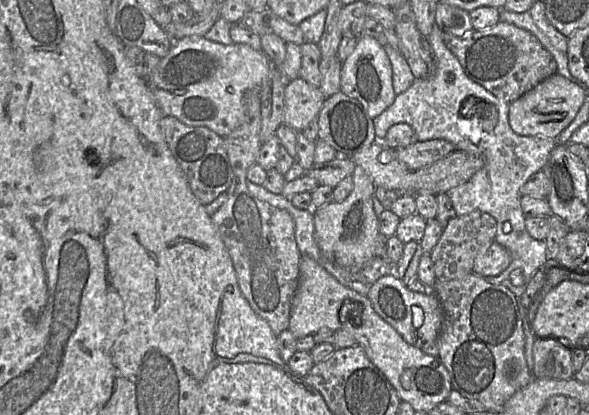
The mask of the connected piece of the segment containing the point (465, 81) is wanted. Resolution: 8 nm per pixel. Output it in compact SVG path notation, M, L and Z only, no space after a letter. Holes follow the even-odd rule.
M435 24L426 38L435 57L435 70L426 78L415 78L401 53L389 44L384 46L392 67L396 97L384 112L373 119L375 133L378 139L384 140L391 126L405 123L414 130L418 142L447 140L457 150L474 153L484 159L484 166L467 182L446 193L457 215L479 210L495 219L495 241L510 252L512 260L498 276L484 278L491 284L505 286L520 297L526 286L514 285L511 281L512 272L521 269L529 282L548 260L546 242L534 239L526 230L526 217L520 205L520 188L531 175L542 170L558 141L556 138L523 136L514 132L508 118L510 103L498 98L465 73L456 56L445 45L442 34L443 31ZM449 75L454 77L451 82ZM487 122L488 128L484 130L483 123Z

